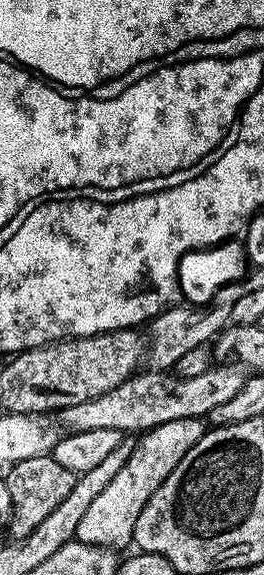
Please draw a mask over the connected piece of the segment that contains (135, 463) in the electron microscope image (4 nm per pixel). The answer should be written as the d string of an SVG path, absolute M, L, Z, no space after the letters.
M203 418L179 419L178 421L166 421L166 425L158 425L154 429L143 432L135 440L130 457L118 474L98 497L94 497L90 504L90 510L82 516L78 525L76 539L82 543L98 545L99 547L110 547L121 549L132 543L134 525L138 525L138 513L146 509L146 501L154 497L154 489L174 473L174 465L198 445L206 430L206 423Z

